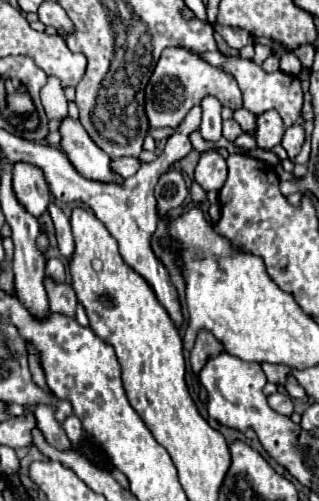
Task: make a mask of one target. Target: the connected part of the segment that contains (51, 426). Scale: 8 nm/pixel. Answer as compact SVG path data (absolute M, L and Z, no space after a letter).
M35 405L33 413L37 417L37 427L41 429L45 441L59 449L59 451L67 451L73 449L73 443L69 441L63 425L55 419L55 407L53 405Z

